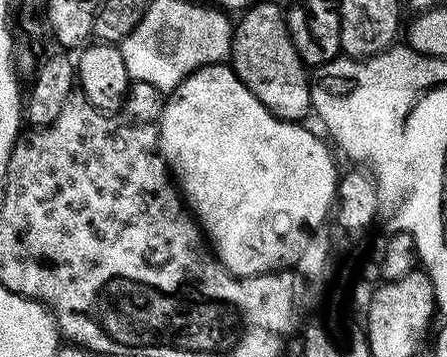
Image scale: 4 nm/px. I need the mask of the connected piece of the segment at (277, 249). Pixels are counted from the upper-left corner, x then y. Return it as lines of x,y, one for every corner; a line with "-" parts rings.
223,62
205,65
195,70
176,90
170,91
169,97
164,101
163,115
159,117
159,150
163,153
163,159
167,161
167,169
171,171
171,177
177,183
177,189
184,203
194,214
215,257
230,274
240,278
252,278
254,274
270,274
294,267
301,252
305,252
305,244
311,239
311,232
322,224
329,212
337,185
335,162
331,159
332,147
330,145
327,147
313,131
306,130
303,126
305,125
298,121
275,118
238,79
231,66

